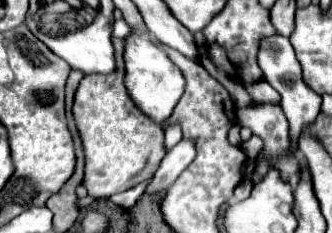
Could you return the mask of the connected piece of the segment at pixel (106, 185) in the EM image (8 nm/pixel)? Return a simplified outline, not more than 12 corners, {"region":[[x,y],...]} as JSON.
{"region":[[117,67],[87,75],[73,115],[89,195],[109,199],[151,179],[163,127],[125,89]]}

